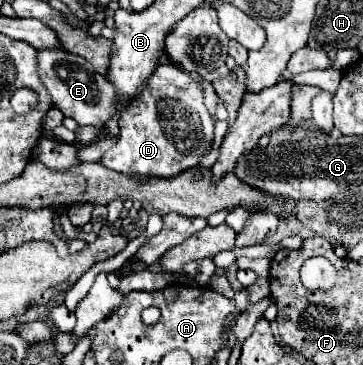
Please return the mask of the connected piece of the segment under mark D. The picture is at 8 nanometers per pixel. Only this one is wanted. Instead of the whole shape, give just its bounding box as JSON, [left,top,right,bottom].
[101,64,215,180]

